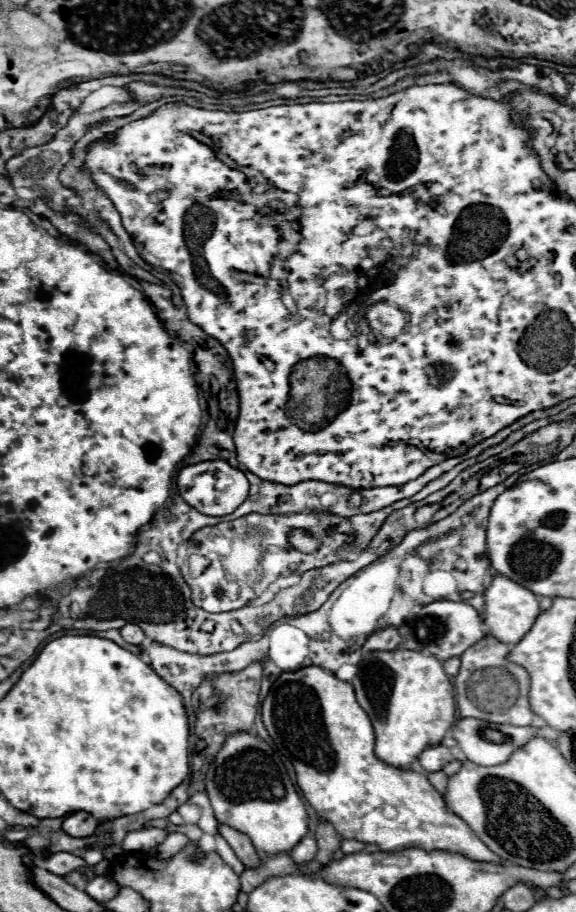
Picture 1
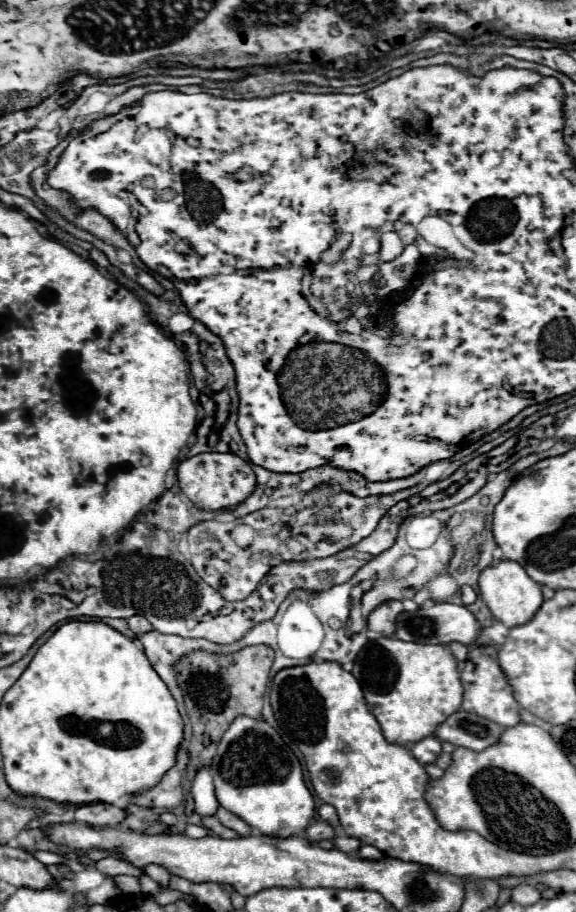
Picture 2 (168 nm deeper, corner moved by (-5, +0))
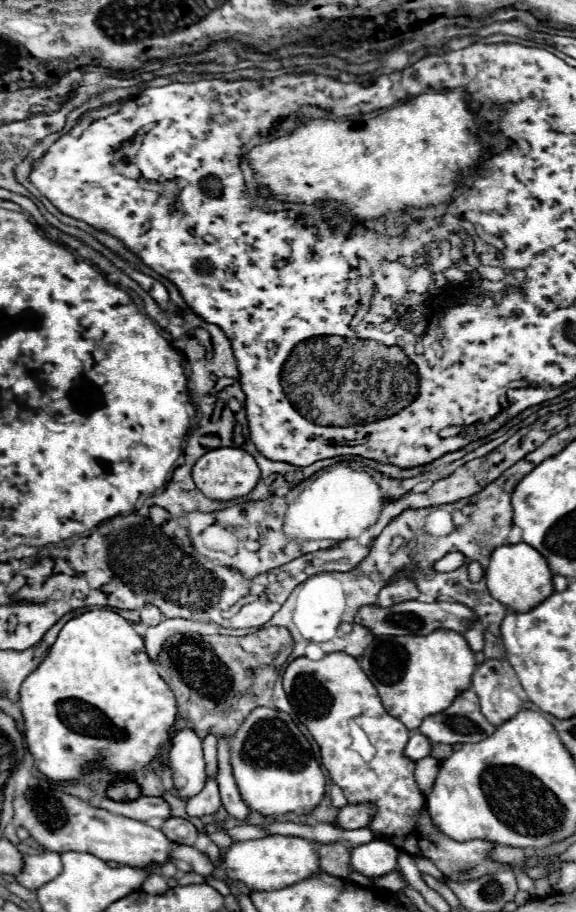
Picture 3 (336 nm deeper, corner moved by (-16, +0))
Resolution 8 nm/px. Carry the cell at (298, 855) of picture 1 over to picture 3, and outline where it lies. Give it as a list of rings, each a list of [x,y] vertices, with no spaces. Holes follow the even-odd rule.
[[[346,805],[336,815],[336,825],[342,829],[360,829],[368,825],[372,813],[374,813],[372,805]]]

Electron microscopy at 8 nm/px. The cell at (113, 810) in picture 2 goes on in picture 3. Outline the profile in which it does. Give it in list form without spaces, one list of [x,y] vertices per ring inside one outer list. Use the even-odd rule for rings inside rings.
[[[138,797],[134,801],[112,801],[112,799],[102,799],[100,809],[106,809],[116,815],[124,815],[136,821],[148,821],[154,817],[166,819],[170,817],[170,807],[162,797]]]

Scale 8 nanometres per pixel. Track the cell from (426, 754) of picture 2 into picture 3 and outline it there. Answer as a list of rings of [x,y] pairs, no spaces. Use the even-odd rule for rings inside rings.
[[[416,731],[416,733],[410,737],[404,753],[406,753],[406,757],[410,757],[412,761],[420,761],[420,759],[428,757],[430,751],[432,751],[432,741],[428,741],[428,737],[424,737],[420,731]]]

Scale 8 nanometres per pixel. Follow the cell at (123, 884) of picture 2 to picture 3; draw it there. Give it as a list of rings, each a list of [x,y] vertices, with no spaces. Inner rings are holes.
[[[150,873],[146,879],[144,879],[144,883],[142,883],[142,887],[140,887],[144,893],[150,893],[150,895],[160,895],[160,893],[164,893],[166,889],[168,889],[168,885],[166,885],[166,879],[160,875],[160,873]]]

